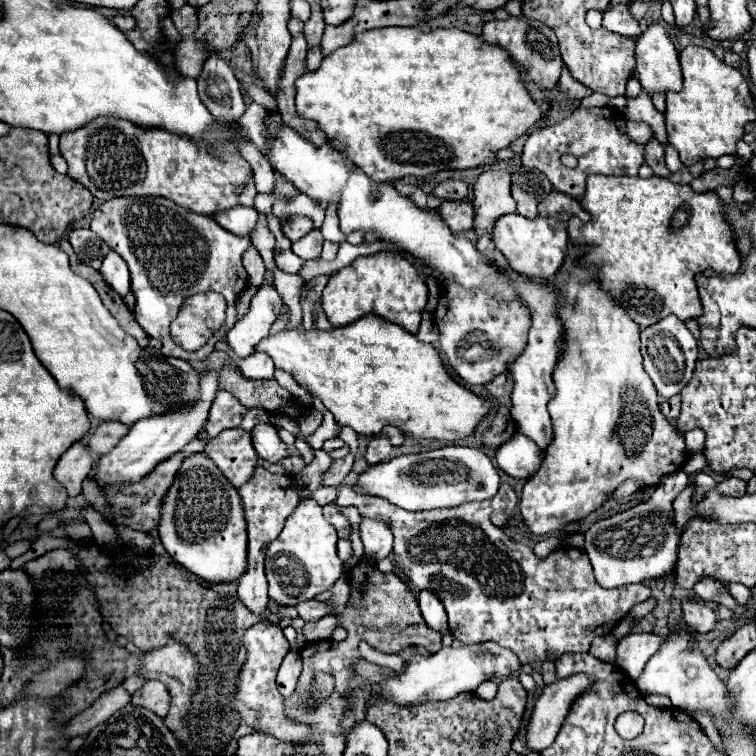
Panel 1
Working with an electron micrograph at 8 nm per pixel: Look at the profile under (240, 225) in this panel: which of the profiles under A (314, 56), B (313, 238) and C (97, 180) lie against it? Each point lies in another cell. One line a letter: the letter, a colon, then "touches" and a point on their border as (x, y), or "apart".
A: apart
B: apart
C: touches (226, 210)

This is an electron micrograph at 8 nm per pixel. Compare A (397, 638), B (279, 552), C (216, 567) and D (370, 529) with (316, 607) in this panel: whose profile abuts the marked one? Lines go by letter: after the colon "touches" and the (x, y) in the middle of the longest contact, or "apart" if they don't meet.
A: touches (348, 596)
B: touches (303, 600)
C: apart
D: apart

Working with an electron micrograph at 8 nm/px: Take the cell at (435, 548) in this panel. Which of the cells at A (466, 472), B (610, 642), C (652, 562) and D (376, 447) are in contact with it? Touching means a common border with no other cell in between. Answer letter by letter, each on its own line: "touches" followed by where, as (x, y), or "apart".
A: touches (425, 509)
B: touches (595, 637)
C: touches (609, 588)
D: apart

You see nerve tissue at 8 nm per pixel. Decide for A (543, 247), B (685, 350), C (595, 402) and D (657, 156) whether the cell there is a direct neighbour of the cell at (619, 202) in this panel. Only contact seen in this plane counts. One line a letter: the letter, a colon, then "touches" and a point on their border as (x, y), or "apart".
A: touches (567, 234)
B: touches (663, 317)
C: touches (608, 293)
D: touches (660, 176)

